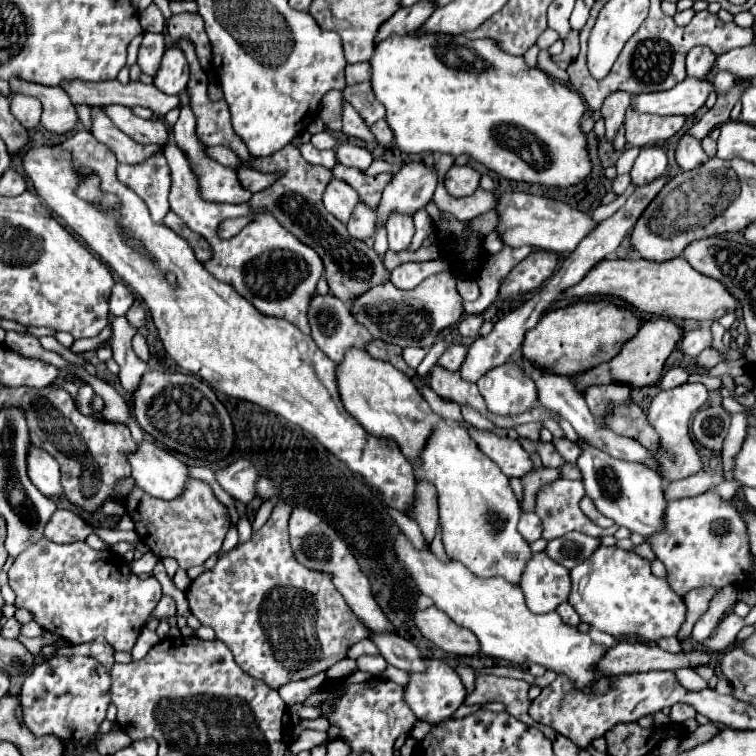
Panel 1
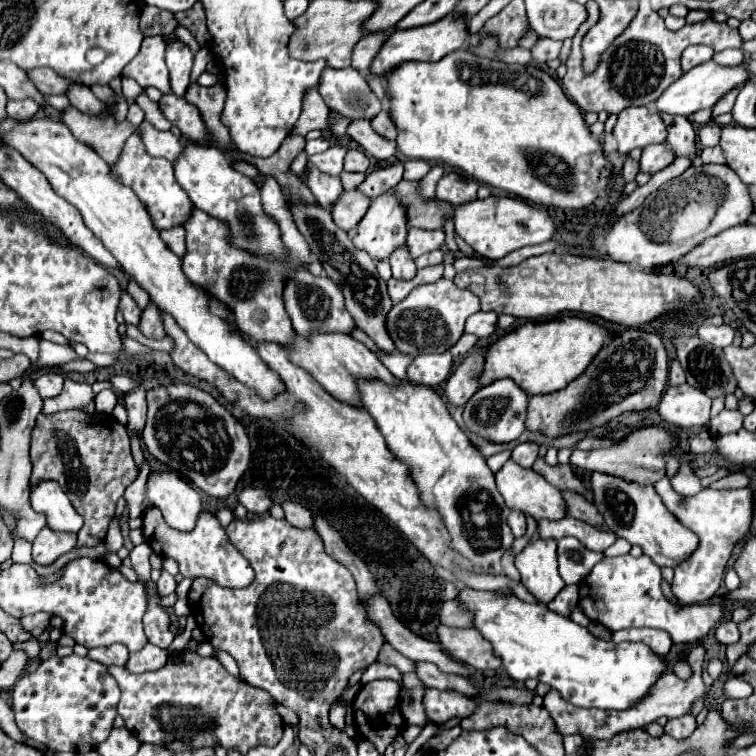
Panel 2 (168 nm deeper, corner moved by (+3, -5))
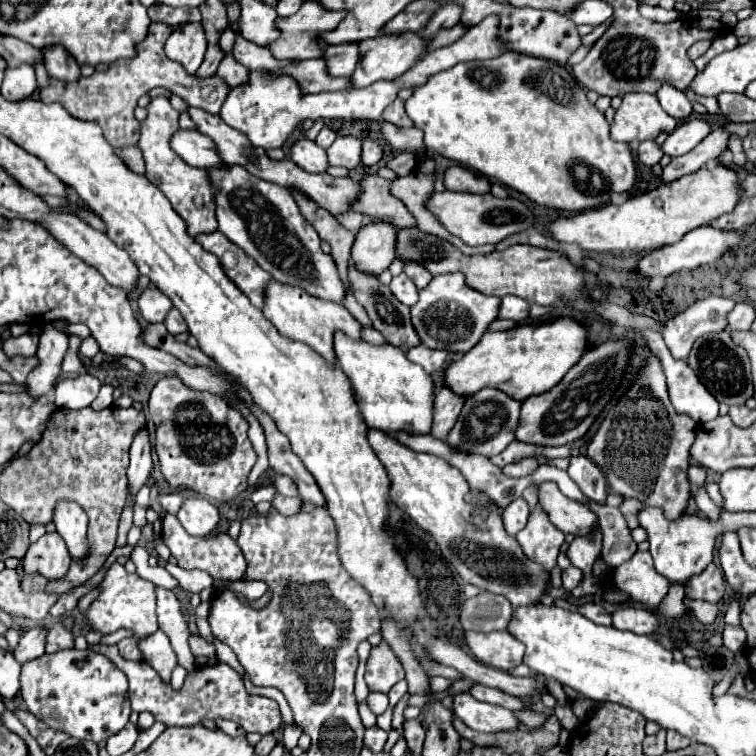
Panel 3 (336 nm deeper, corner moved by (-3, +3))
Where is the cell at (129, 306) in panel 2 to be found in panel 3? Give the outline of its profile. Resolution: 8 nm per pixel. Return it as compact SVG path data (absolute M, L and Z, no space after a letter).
M146 289L140 297L138 297L138 307L142 317L148 323L160 323L166 317L166 311L172 309L170 299L158 291L158 289Z

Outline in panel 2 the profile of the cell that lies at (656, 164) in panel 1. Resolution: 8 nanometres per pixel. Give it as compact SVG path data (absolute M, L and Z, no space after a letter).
M648 145L642 153L642 159L640 159L640 171L646 171L646 173L656 173L664 167L668 167L672 161L676 159L676 153L666 145Z

